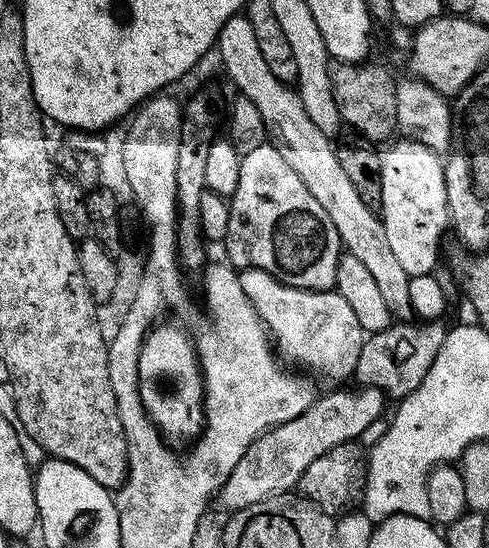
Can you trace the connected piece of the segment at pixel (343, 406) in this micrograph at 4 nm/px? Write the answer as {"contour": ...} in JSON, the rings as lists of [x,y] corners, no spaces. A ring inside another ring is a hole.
{"contour":[[[359,387],[356,390],[356,393],[331,393],[328,397],[320,396],[314,405],[301,415],[297,415],[297,419],[289,419],[289,423],[281,423],[270,429],[268,433],[262,433],[247,448],[245,455],[241,455],[237,467],[233,467],[233,471],[223,482],[221,496],[227,511],[253,507],[253,503],[261,503],[270,497],[290,494],[298,486],[301,475],[305,475],[305,470],[317,458],[325,455],[325,451],[333,451],[333,447],[346,441],[359,441],[362,433],[382,415],[385,394],[382,389]]]}

